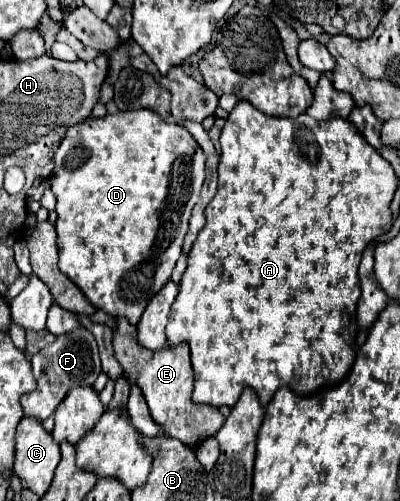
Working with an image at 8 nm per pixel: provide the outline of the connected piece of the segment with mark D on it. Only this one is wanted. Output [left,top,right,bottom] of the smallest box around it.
[50,109,206,325]

